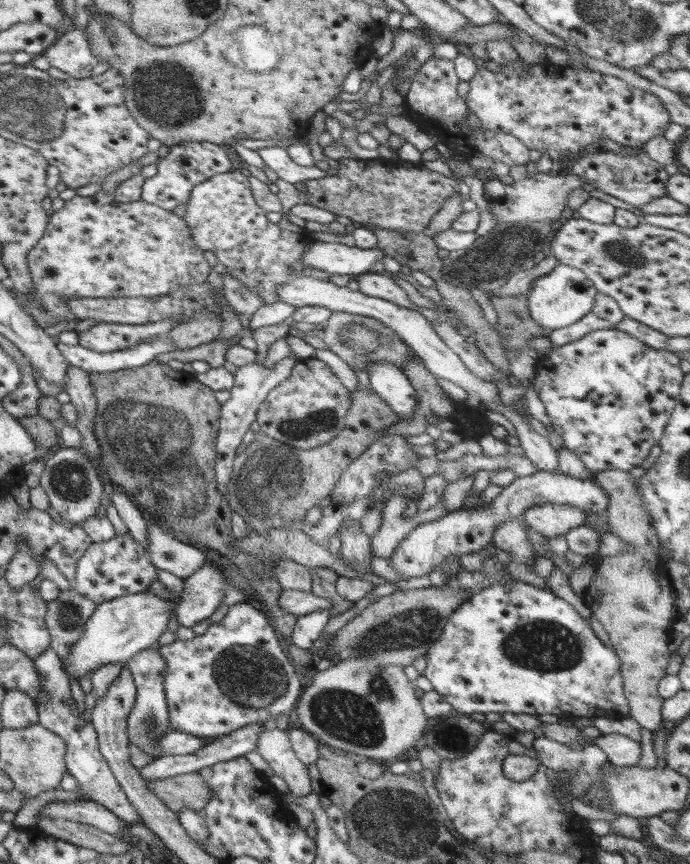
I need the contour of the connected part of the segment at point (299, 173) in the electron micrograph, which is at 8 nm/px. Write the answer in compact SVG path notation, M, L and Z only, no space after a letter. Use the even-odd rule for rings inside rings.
M272 146L260 148L257 152L262 157L262 160L264 160L265 166L268 166L268 168L278 175L278 179L282 179L292 185L306 180L321 179L326 176L326 172L314 165L307 167L296 164L288 156L285 148Z

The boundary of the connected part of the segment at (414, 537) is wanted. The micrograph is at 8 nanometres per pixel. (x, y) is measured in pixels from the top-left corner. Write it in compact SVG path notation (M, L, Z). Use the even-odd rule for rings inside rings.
M539 470L530 476L514 477L484 508L451 510L446 514L440 514L438 520L415 526L390 555L390 566L402 578L424 576L438 568L448 555L458 556L484 549L489 542L493 542L492 535L498 523L510 518L522 519L528 507L546 502L568 504L584 510L587 514L603 516L609 504L609 496L604 493L600 485L592 483L590 479L573 478L560 470L552 472Z

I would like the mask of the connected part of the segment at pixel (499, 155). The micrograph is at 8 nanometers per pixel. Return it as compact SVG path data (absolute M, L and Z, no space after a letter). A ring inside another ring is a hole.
M430 57L418 68L418 72L402 90L405 98L404 106L406 106L405 116L429 137L436 136L436 141L440 140L453 151L462 152L466 160L484 154L496 162L506 164L508 168L518 164L527 165L530 162L530 150L518 138L513 137L512 134L494 132L483 127L475 130L470 126L467 104L456 92L459 81L452 60Z

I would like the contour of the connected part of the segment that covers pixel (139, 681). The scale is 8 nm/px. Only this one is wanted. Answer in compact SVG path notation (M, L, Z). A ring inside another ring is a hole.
M154 646L134 654L127 666L137 687L135 704L127 719L128 739L130 744L135 744L152 758L162 757L157 739L170 730L166 694L163 686L167 668L166 660L160 655L159 647Z

